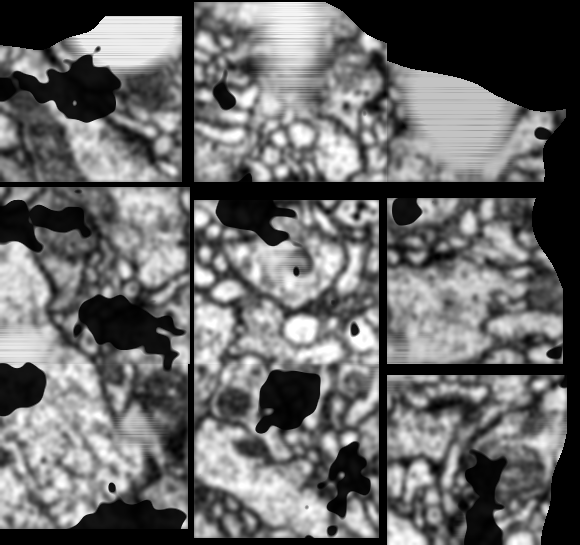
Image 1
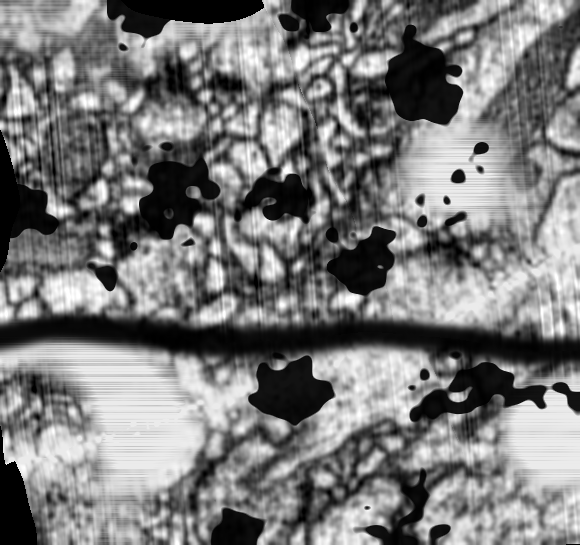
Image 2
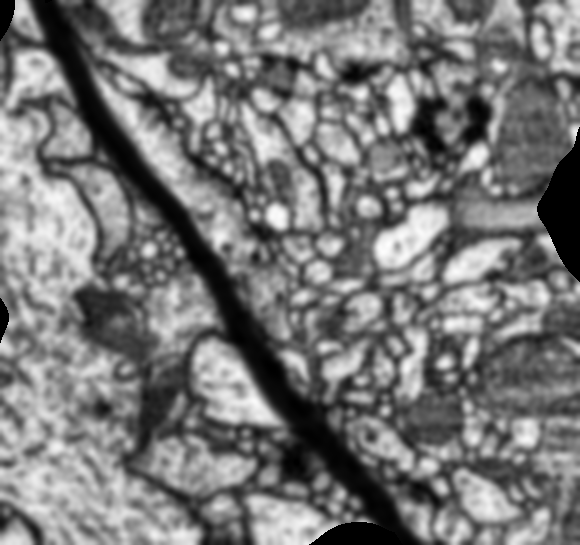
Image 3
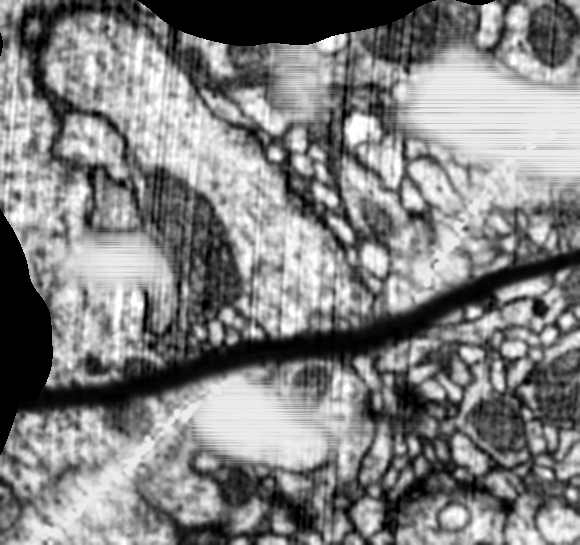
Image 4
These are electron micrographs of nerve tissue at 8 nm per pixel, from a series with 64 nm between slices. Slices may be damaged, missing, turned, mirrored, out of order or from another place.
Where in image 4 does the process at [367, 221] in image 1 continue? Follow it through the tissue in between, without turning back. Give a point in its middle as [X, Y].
[434, 186]

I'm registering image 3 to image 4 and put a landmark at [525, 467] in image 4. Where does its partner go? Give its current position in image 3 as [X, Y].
[460, 458]

